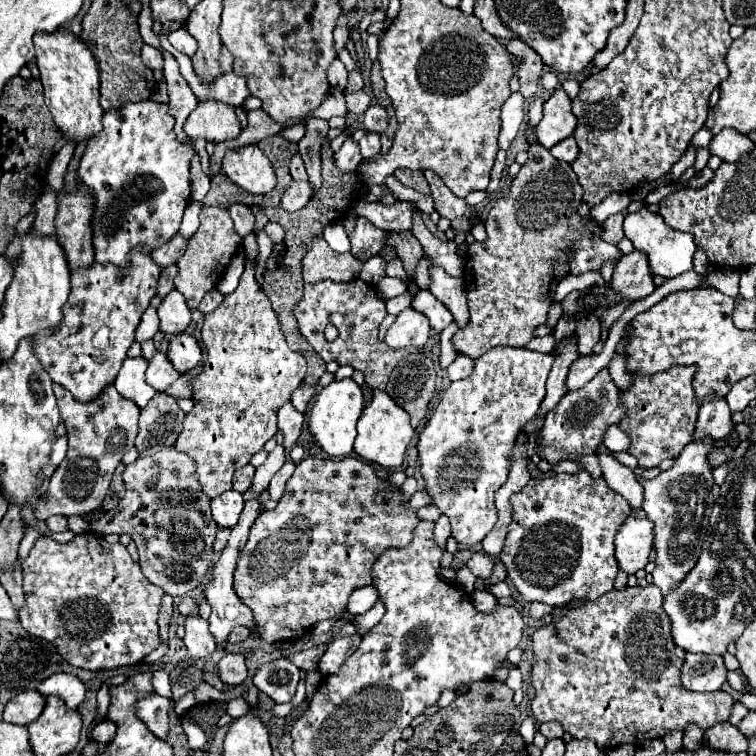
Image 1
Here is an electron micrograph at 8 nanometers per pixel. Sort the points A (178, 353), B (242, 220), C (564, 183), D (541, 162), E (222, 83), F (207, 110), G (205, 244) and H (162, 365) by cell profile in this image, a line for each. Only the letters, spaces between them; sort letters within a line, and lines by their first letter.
A
B
C D
E
F
G
H

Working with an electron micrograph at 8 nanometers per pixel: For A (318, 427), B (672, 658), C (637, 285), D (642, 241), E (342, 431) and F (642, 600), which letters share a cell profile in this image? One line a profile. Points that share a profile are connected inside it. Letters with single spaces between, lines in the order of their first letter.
A E
B F
C
D

